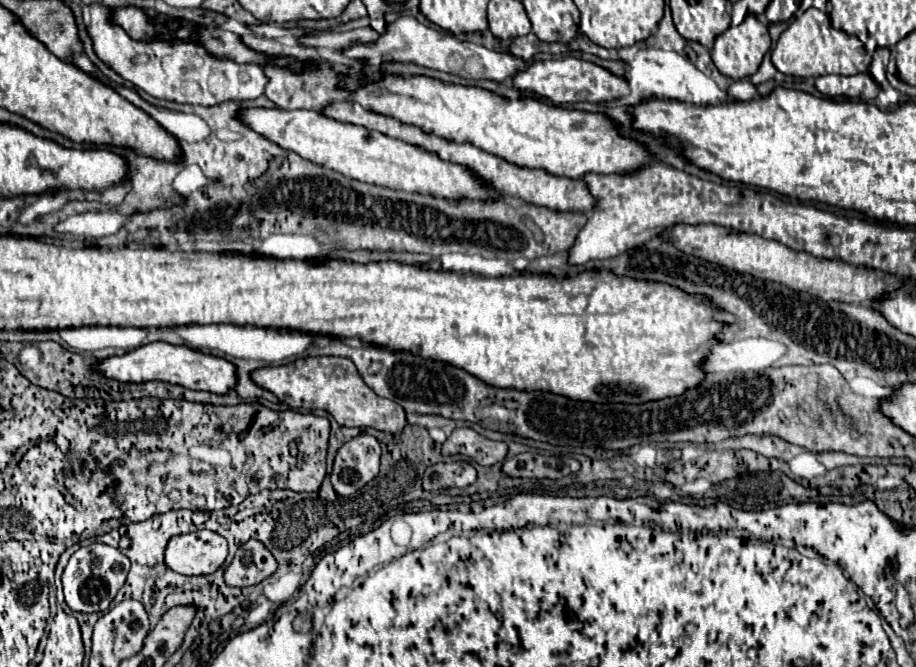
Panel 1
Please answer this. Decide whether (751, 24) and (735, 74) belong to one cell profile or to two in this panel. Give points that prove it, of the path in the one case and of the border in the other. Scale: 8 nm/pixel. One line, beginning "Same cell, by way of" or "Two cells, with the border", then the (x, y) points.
Same cell, by way of (753, 52), (750, 68)

